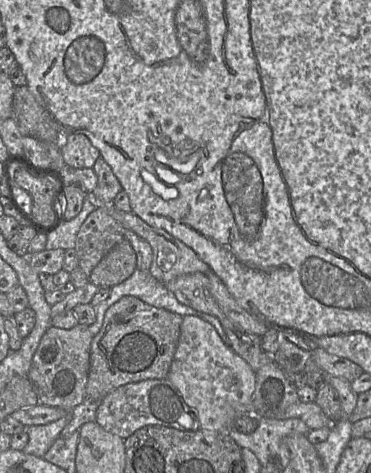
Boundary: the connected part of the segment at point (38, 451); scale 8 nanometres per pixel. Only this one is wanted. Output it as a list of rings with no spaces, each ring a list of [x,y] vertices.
[[[69,414],[48,424],[26,427],[29,439],[23,452],[37,457],[44,457],[45,453],[60,436],[68,421]]]

